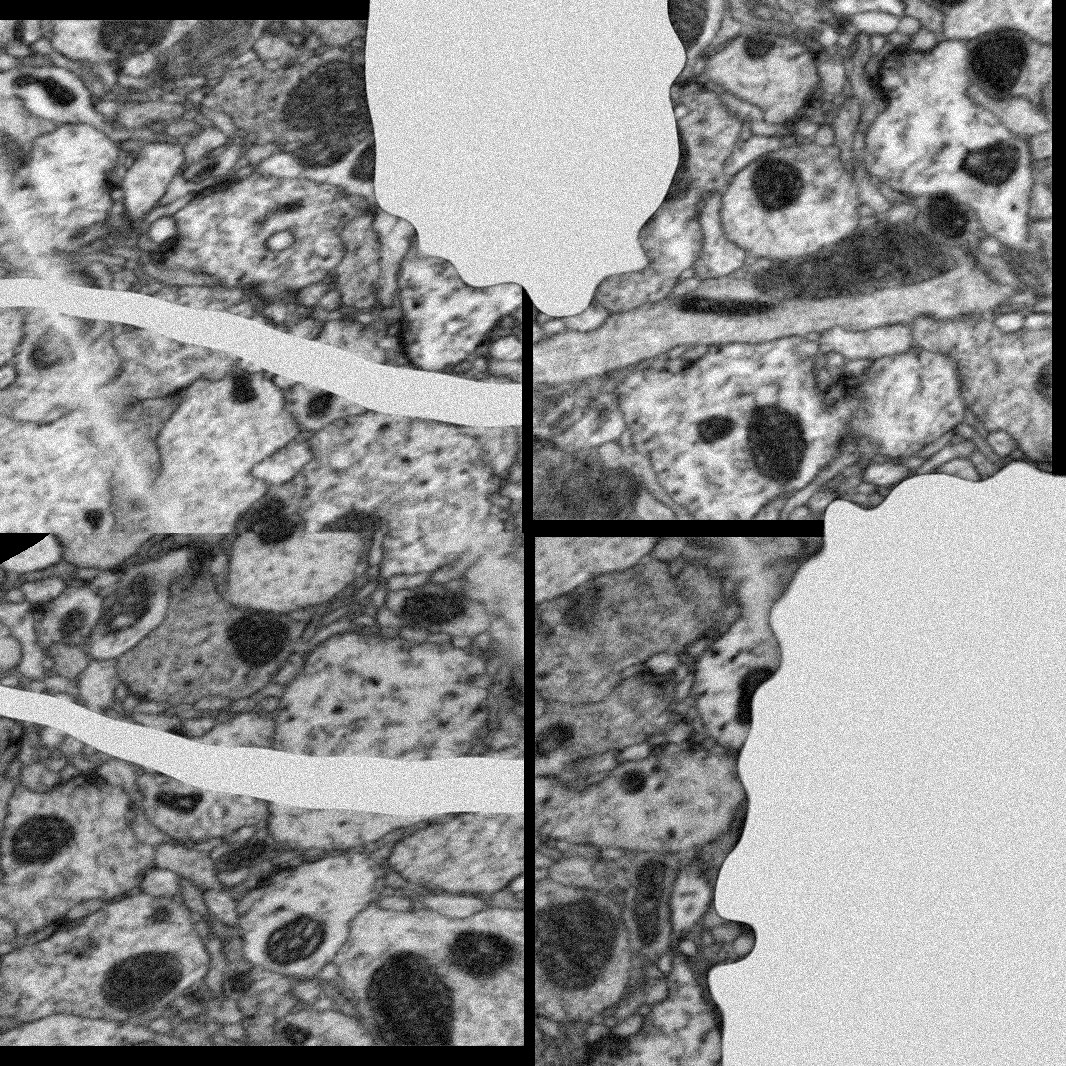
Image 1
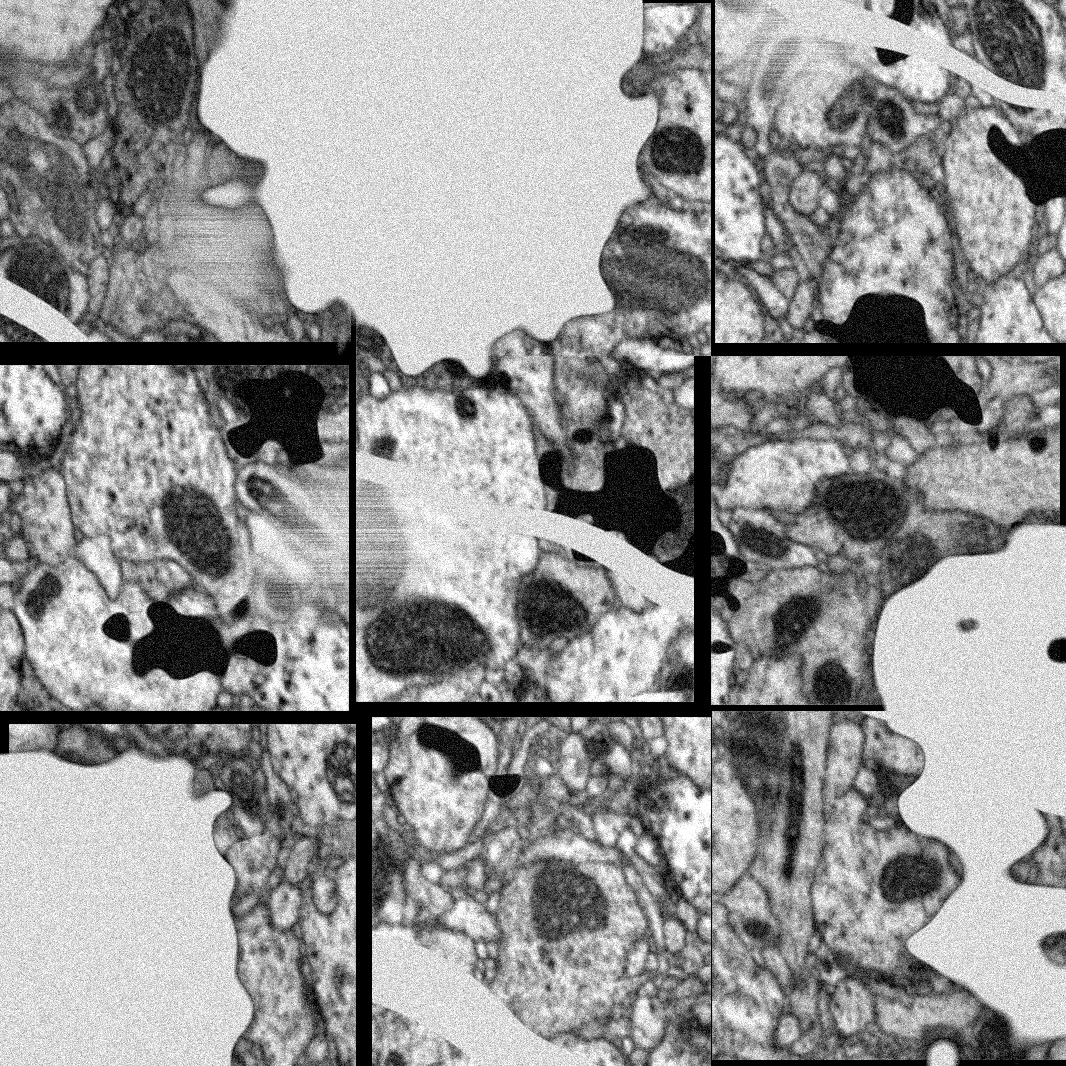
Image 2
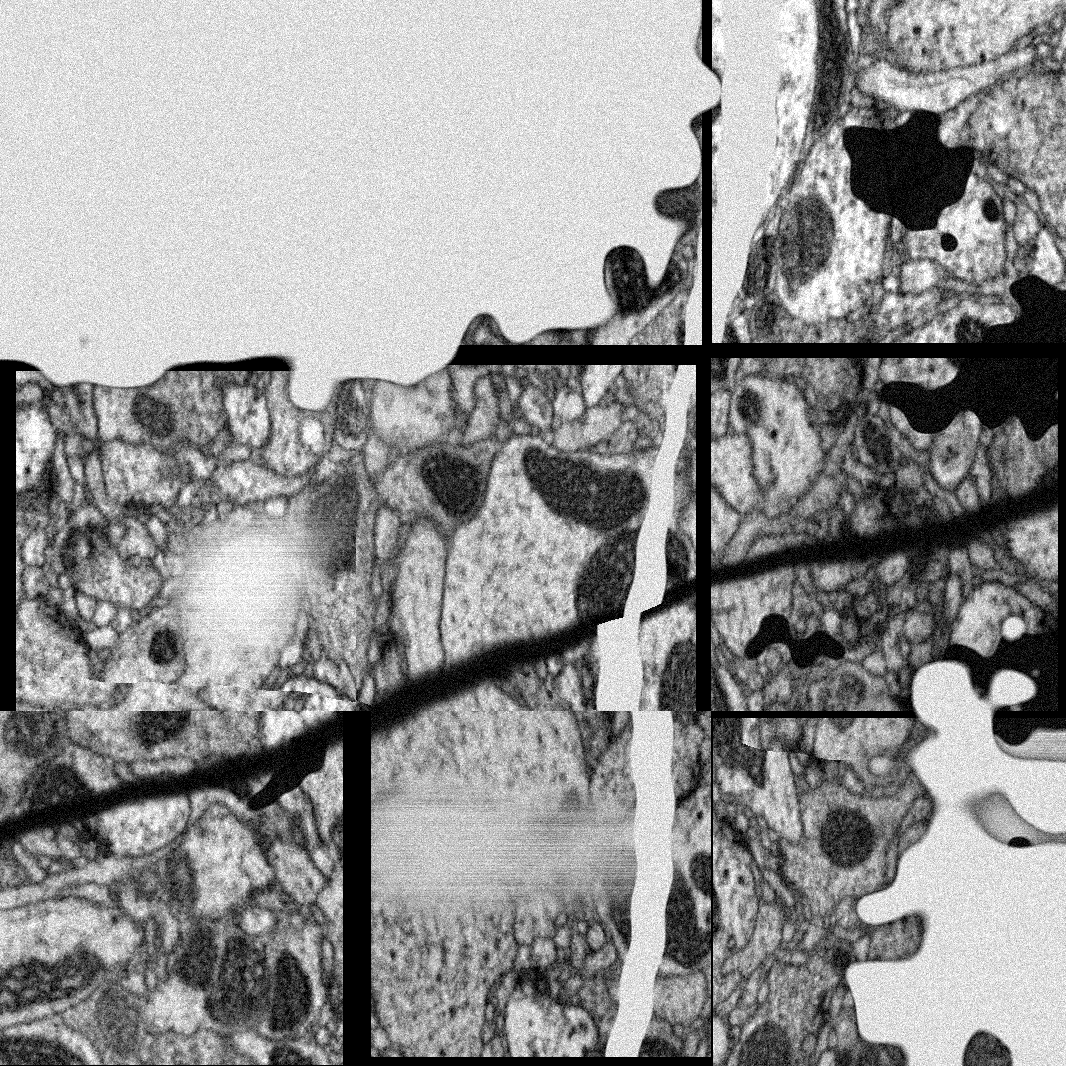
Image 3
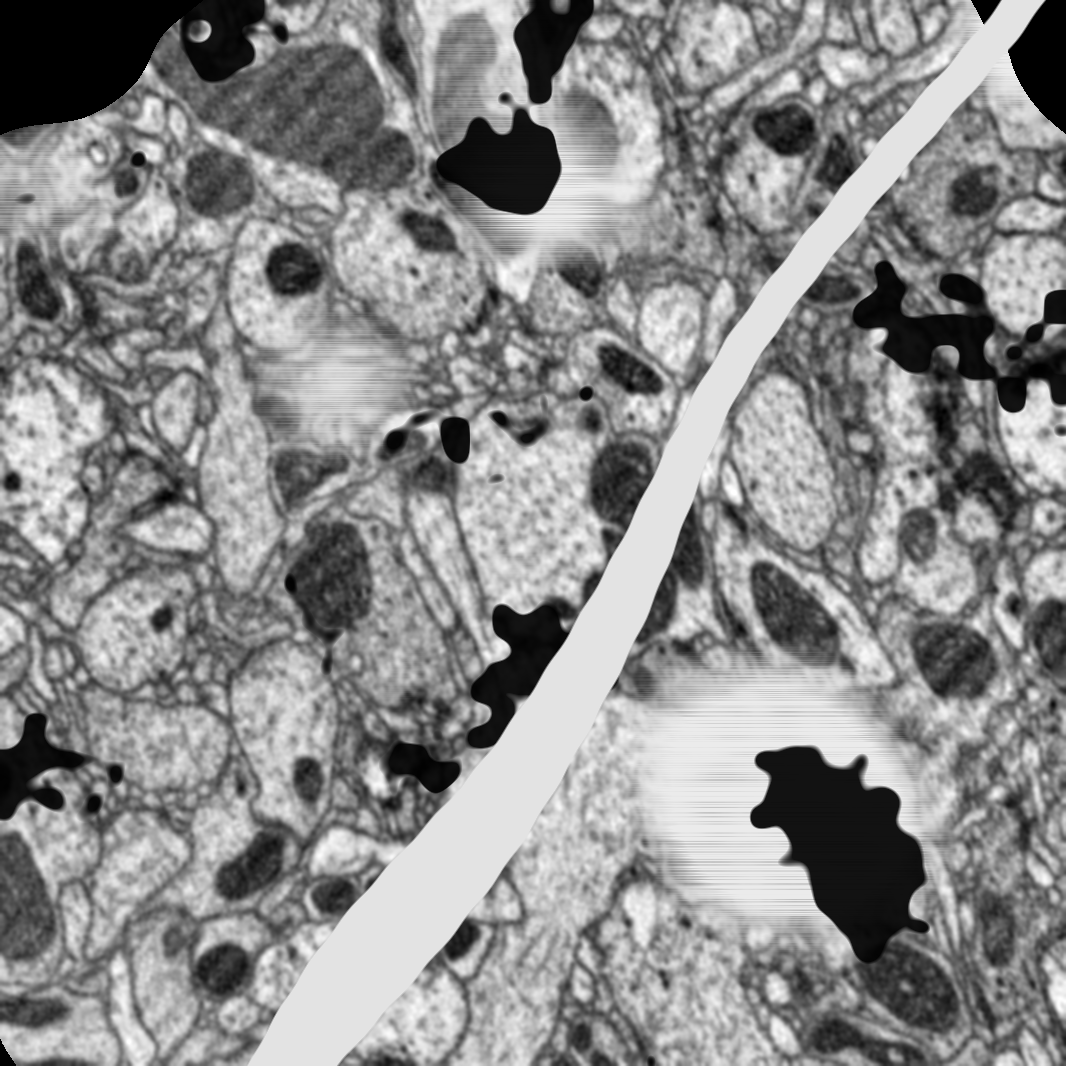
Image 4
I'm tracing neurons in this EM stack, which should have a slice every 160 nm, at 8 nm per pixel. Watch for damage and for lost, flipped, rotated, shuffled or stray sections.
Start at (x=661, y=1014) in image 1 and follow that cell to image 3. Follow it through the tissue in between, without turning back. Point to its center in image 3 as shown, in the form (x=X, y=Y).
(x=25, y=442)

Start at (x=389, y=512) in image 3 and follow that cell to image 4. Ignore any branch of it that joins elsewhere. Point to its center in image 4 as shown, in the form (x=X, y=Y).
(x=430, y=589)

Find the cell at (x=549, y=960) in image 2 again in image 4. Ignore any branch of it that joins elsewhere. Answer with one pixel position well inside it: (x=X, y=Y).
(x=140, y=487)

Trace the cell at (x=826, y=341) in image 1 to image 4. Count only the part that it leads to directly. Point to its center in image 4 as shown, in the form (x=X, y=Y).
(x=175, y=406)

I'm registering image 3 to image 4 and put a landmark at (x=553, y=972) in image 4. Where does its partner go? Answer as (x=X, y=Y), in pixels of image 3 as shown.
(x=290, y=865)

